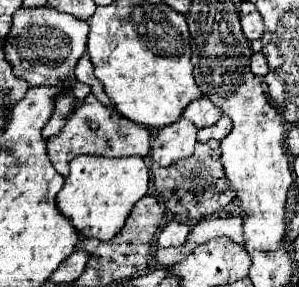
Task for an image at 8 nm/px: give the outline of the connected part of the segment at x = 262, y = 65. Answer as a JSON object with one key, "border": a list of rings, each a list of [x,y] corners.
{"border":[[[261,52],[251,56],[251,70],[253,70],[253,74],[257,74],[257,76],[265,76],[265,74],[269,72],[269,66],[267,66],[267,58],[265,58]]]}

